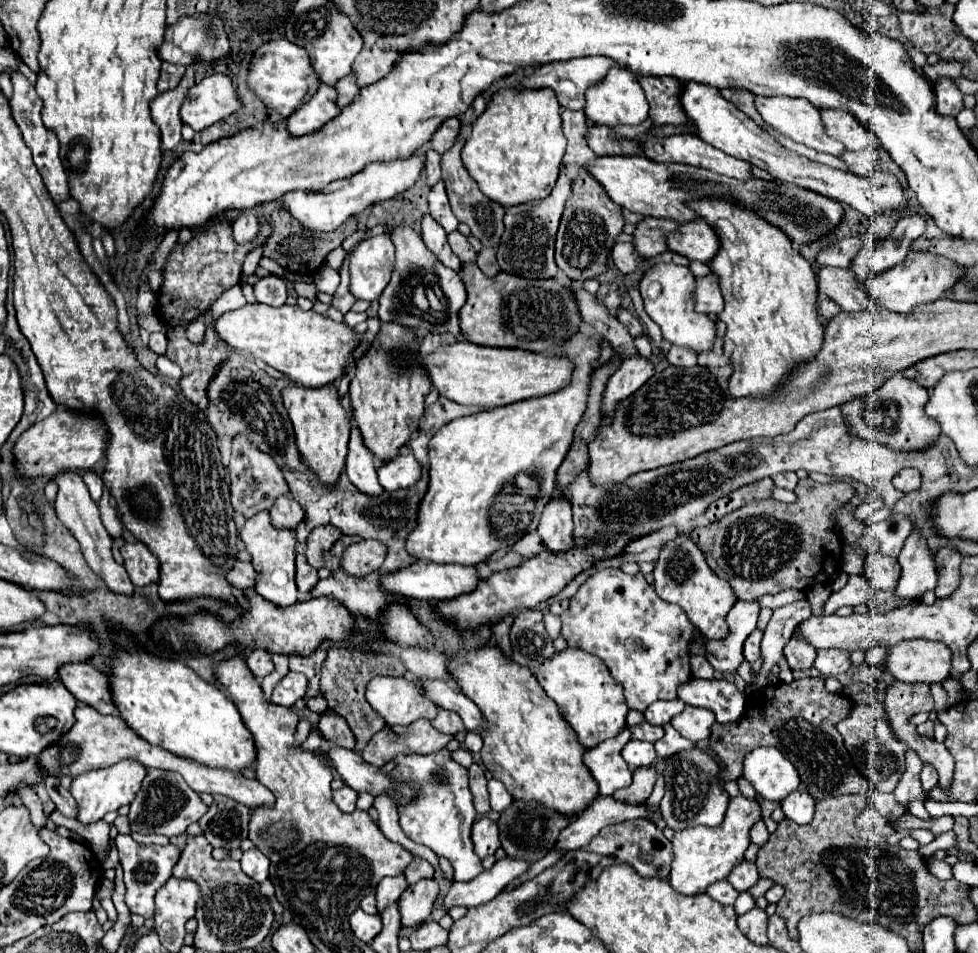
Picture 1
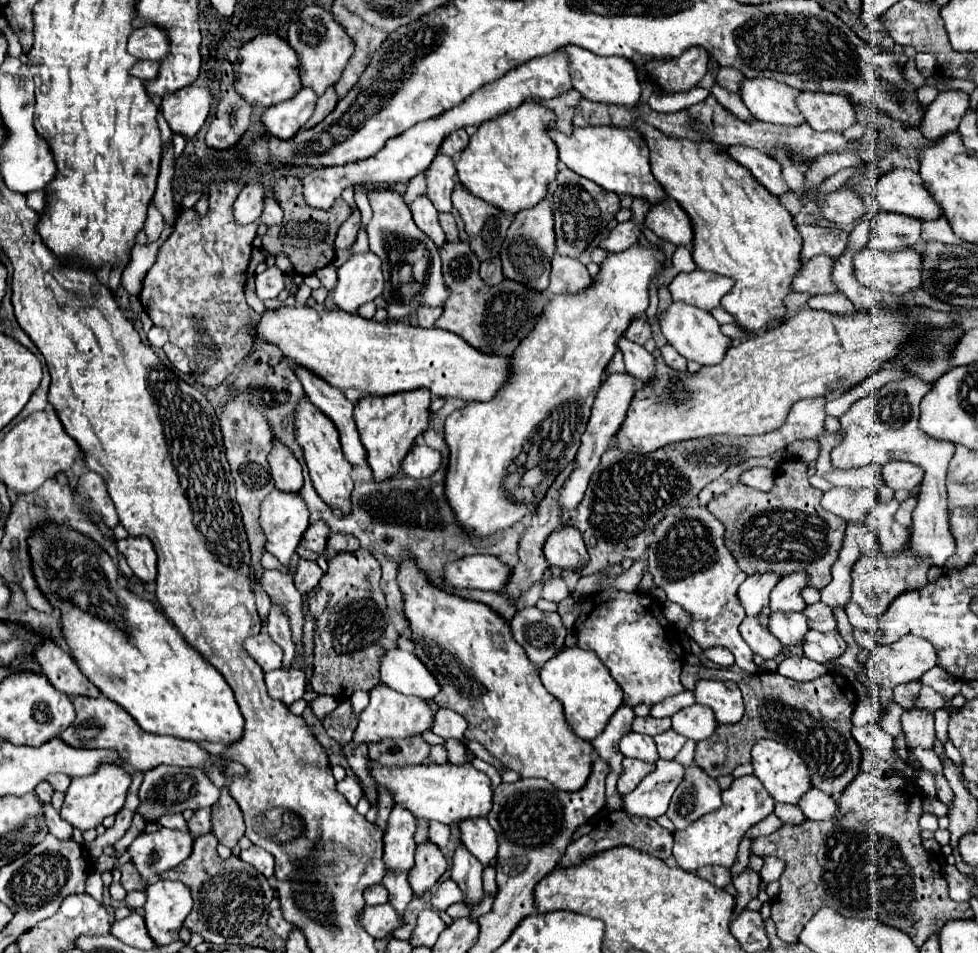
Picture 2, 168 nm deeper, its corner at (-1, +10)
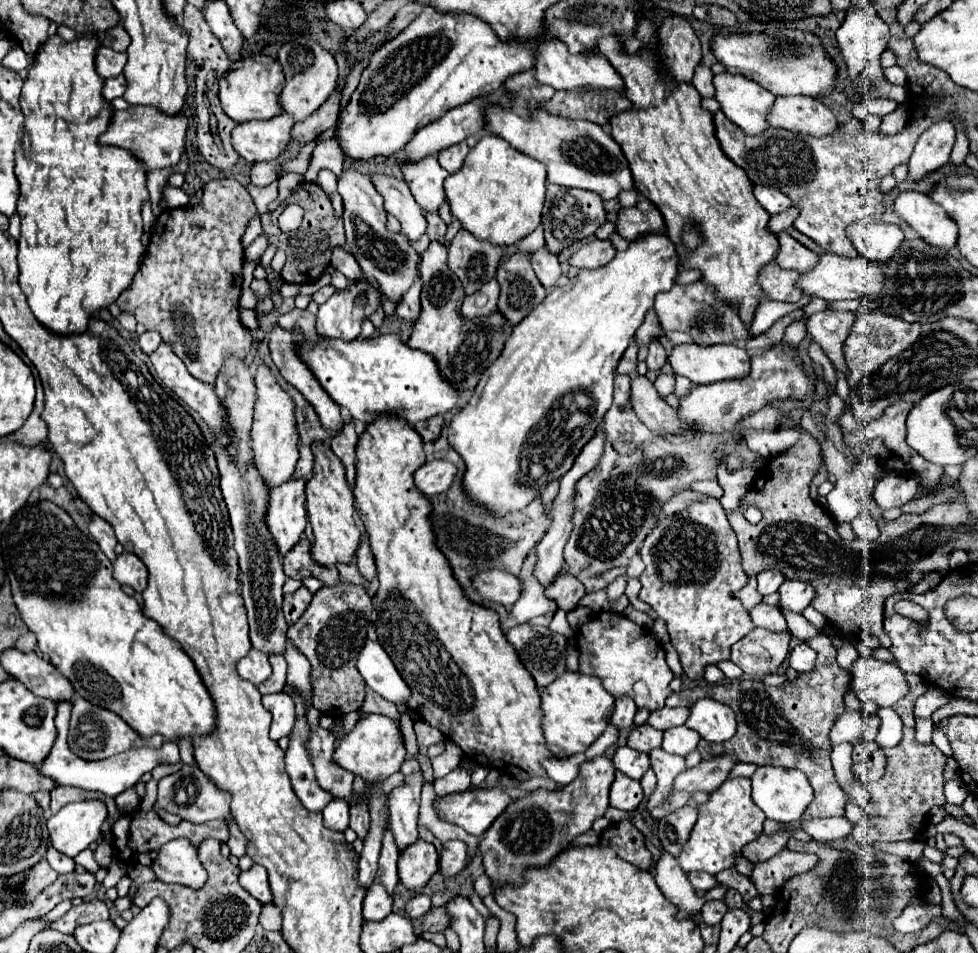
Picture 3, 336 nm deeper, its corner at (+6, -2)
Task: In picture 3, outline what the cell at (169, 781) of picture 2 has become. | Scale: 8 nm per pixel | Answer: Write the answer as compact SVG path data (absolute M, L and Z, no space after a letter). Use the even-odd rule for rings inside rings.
M184 766L180 776L178 774L170 774L164 776L158 782L158 800L156 804L160 808L164 808L166 812L174 812L180 814L180 818L190 820L194 824L204 824L204 822L212 822L212 820L233 820L230 814L230 796L228 792L222 792L214 786L212 780L208 780L204 776L204 772L198 766Z

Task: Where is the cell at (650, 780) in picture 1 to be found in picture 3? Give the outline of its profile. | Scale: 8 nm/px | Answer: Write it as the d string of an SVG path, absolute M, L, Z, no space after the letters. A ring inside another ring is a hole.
M616 772L616 778L610 788L610 806L632 812L638 808L642 798L644 798L644 792L642 792L640 780L632 780L622 772Z

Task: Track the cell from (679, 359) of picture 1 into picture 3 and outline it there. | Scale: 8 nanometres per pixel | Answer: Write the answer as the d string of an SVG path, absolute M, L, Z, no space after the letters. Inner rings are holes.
M662 370L654 382L658 394L664 398L666 394L672 394L674 392L674 386L676 386L676 376L670 372L670 370Z

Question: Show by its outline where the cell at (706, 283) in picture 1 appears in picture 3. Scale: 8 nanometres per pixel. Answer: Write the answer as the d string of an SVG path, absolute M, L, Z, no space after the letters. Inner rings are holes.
M700 282L688 284L688 286L672 286L668 292L656 294L654 310L658 314L662 330L678 330L686 332L694 338L696 344L724 344L734 340L746 340L750 338L748 326L740 320L734 308L714 298L714 294Z

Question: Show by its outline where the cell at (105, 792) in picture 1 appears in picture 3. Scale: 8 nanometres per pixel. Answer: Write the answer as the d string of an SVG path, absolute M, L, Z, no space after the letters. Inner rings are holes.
M100 798L66 804L46 822L52 846L74 858L98 840L106 816L106 802Z

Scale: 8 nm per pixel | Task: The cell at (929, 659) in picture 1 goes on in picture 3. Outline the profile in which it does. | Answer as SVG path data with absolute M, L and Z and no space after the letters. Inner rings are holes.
M860 656L854 666L852 666L852 688L856 692L856 696L864 702L864 700L872 700L878 706L894 706L900 698L904 698L908 694L908 682L906 682L906 674L890 662L882 662L870 656Z

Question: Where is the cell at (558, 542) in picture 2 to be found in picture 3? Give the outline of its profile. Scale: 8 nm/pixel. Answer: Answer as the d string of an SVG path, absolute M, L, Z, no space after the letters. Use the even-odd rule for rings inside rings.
M560 572L560 576L556 576L556 580L552 584L548 584L548 588L544 590L544 594L552 600L556 600L558 608L570 612L576 608L578 600L584 596L584 584L580 584L580 580L576 580L574 576L568 576L568 572Z

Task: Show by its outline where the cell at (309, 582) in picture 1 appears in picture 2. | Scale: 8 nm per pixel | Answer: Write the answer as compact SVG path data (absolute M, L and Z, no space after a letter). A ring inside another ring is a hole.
M299 560L293 572L293 582L295 582L295 588L305 596L317 588L321 576L323 576L323 570L313 560Z

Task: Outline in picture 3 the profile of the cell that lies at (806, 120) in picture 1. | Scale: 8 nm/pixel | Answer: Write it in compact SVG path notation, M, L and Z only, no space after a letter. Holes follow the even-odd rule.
M728 72L714 76L714 86L720 110L744 132L756 136L770 128L766 116L776 100L772 92L744 76L732 76Z

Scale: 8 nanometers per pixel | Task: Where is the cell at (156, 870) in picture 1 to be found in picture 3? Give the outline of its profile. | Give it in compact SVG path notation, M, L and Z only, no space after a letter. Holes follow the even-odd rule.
M182 838L166 842L158 850L158 858L152 860L150 868L162 882L184 884L190 888L200 888L206 882L206 870L198 860L196 848Z

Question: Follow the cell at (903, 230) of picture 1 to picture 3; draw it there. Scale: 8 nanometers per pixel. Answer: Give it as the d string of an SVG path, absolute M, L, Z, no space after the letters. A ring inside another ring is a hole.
M858 220L846 228L846 234L866 260L882 264L890 262L904 242L900 226L876 220Z

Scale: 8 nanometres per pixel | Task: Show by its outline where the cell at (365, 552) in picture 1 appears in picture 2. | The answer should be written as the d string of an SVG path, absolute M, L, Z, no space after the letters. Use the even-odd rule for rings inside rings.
M357 550L353 554L343 552L329 560L329 570L319 580L315 596L307 600L307 610L317 622L313 636L315 662L311 678L311 686L315 692L329 694L337 700L345 700L357 690L369 690L379 684L379 656L383 656L387 648L397 646L399 638L399 634L393 628L393 622L389 620L385 596L379 588L379 578L381 578L381 566L369 552L363 550Z

